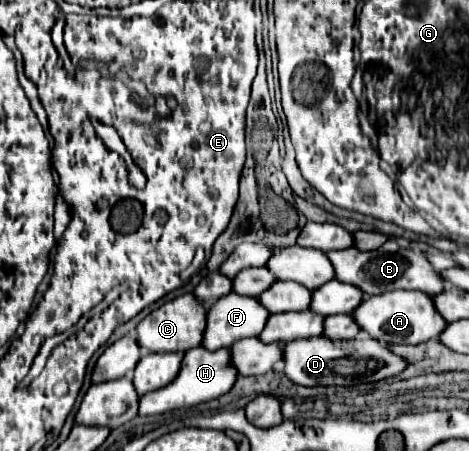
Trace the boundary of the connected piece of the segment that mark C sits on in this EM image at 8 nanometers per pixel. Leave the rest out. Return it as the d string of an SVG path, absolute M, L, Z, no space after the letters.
M185 294L179 296L171 302L165 302L161 308L153 310L139 326L137 326L137 342L141 348L147 348L151 352L177 352L183 350L187 352L193 346L201 346L203 342L203 332L205 332L205 314L207 308L205 304L197 302L193 298L195 294Z

